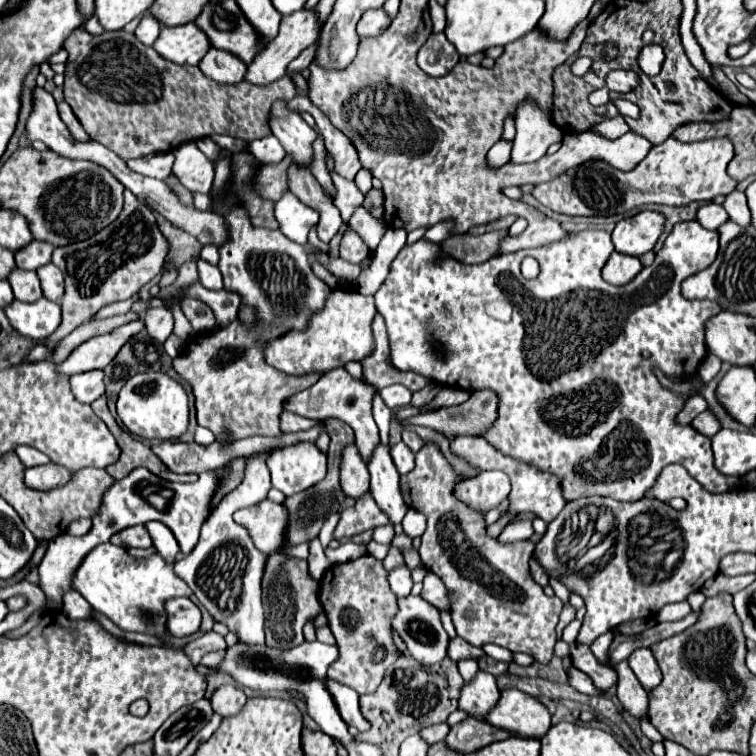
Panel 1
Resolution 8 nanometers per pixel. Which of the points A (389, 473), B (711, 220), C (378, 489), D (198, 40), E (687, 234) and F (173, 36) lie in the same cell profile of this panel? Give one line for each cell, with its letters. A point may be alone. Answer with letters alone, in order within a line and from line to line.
A C
B
D F
E

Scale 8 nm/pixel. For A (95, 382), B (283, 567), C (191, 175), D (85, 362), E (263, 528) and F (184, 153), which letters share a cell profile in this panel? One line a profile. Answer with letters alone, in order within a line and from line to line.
A
B
C F
D
E

